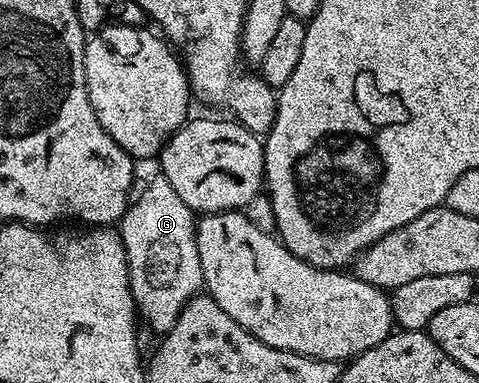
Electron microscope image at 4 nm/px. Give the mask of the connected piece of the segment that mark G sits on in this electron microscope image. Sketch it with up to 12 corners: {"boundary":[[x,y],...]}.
{"boundary":[[162,174],[118,226],[158,336],[203,289],[192,209]]}

